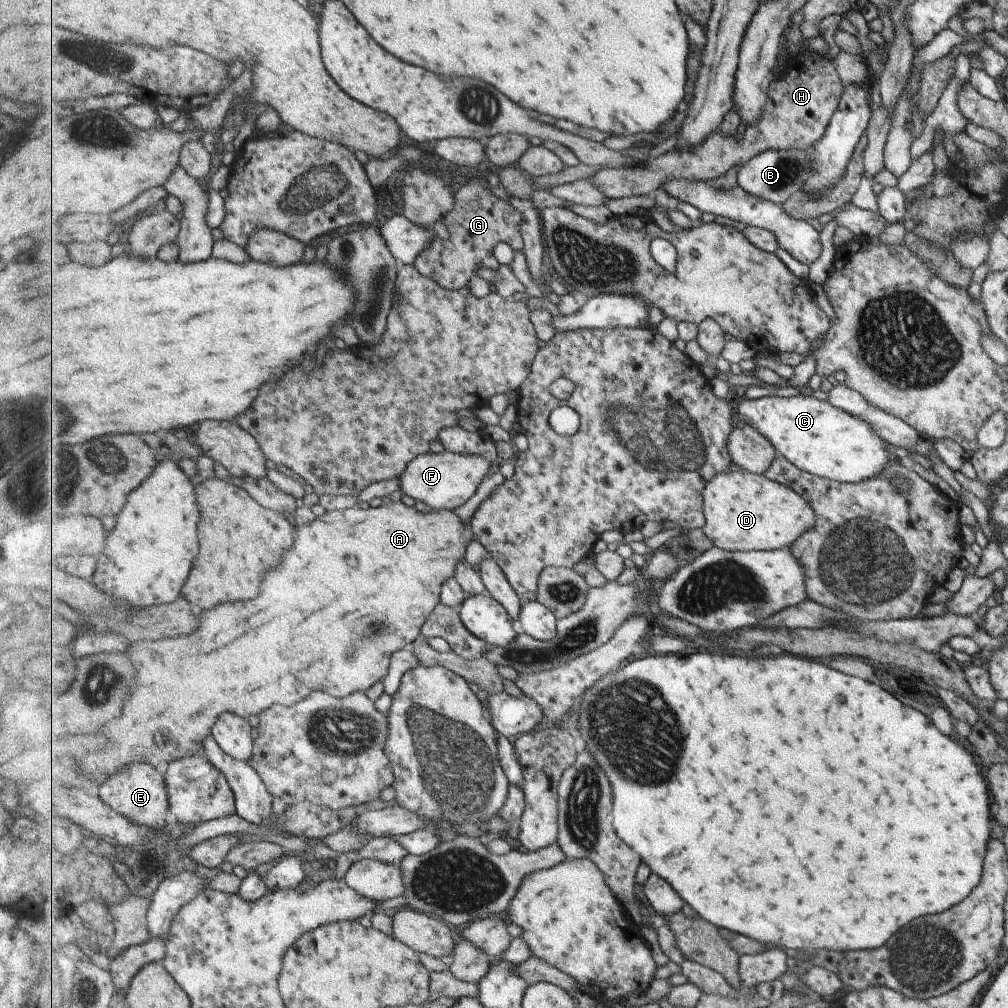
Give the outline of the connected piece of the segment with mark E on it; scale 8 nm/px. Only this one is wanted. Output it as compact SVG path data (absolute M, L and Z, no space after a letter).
M135 762L127 770L121 770L117 774L105 780L99 788L99 795L109 806L117 812L131 818L133 822L141 826L149 826L151 830L165 830L169 808L168 784L164 776L160 776L155 770L154 762Z

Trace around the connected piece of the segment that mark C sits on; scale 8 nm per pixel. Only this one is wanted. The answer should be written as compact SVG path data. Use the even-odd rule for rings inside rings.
M771 396L748 399L738 404L740 422L751 424L795 466L840 483L863 482L883 472L889 460L895 460L886 449L887 442L853 414L810 396Z

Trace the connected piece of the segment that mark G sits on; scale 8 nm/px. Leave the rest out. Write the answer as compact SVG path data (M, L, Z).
M480 168L481 180L472 179L458 187L454 195L455 208L443 218L450 233L449 238L447 240L434 238L414 262L421 274L436 280L447 290L466 291L469 280L477 274L479 268L499 270L501 264L495 258L495 246L499 242L505 242L513 251L523 251L524 218L509 201L493 194L486 180L490 171L488 168Z

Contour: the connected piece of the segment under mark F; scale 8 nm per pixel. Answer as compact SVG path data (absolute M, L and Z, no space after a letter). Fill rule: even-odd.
M450 450L441 453L429 453L417 456L409 462L407 470L401 476L400 498L419 500L430 506L432 510L454 510L463 506L479 488L483 478L489 475L496 467L491 460L473 454L461 454Z

